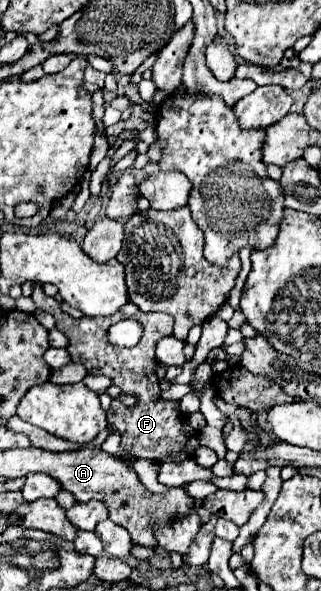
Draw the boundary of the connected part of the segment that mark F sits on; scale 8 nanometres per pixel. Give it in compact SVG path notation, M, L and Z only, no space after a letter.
M40 284L34 286L32 300L34 300L36 308L52 314L56 318L56 328L68 336L68 340L70 340L68 352L70 352L72 362L84 364L88 374L108 376L112 380L112 384L120 388L120 394L136 396L136 404L132 408L128 408L118 399L113 399L112 412L108 414L108 424L114 430L122 432L122 446L132 448L132 452L140 458L148 458L148 460L156 460L156 462L178 462L178 460L192 458L196 454L196 448L200 446L198 432L190 428L186 416L182 418L180 404L160 398L160 386L158 386L158 376L156 376L156 366L158 366L156 344L160 338L172 334L174 322L172 322L170 314L138 312L138 320L144 324L144 336L142 336L140 344L134 348L118 348L106 340L106 328L112 322L118 322L118 318L122 318L120 314L112 316L112 318L94 318L92 328L86 328L86 326L80 326L82 320L76 320L76 318L68 316L66 312L62 312L58 300L46 296Z

